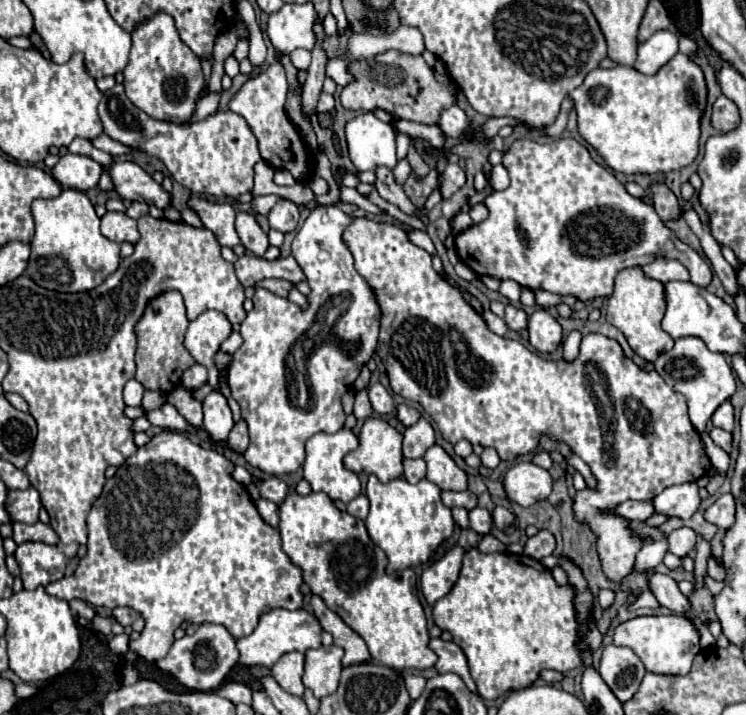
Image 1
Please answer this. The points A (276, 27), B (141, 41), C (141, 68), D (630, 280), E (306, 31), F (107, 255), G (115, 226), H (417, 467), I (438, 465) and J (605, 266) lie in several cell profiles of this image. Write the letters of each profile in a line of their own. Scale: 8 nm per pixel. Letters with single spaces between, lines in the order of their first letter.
A E
B C
D
F
G
H
I
J

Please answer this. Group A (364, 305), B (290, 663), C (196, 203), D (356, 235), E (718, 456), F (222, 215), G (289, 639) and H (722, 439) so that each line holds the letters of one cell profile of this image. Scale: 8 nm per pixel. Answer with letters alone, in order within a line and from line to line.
A
B
C F
D
E
G
H

